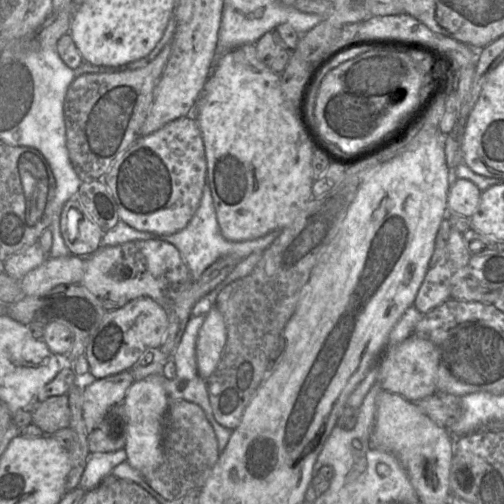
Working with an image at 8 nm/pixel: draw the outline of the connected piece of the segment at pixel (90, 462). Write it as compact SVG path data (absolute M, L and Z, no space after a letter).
M124 448L107 453L93 453L88 455L86 467L81 476L78 487L90 491L101 481L112 474L112 470L120 463L127 461Z

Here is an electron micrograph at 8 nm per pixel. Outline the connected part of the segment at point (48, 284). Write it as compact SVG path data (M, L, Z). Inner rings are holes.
M73 254L59 258L49 257L20 280L22 295L36 296L59 285L80 284L86 265L84 257Z

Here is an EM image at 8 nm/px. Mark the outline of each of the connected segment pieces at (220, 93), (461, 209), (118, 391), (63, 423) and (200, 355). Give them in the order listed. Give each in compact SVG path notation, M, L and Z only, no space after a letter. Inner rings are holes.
M246 44L234 49L223 55L214 63L211 75L207 79L196 102L196 122L199 126L204 143L207 162L207 183L212 193L217 221L222 236L226 240L233 242L254 240L264 237L273 231L281 231L291 225L312 198L314 178L311 163L315 149L301 127L295 115L295 110L288 108L288 104L286 103L281 89L280 74L272 71L266 64L258 59L255 44Z
M452 179L448 192L447 207L449 213L470 218L478 209L481 190L466 179Z
M127 370L84 386L82 413L88 433L94 430L109 407L124 401L127 390L134 382Z
M68 395L52 396L35 404L32 423L44 434L52 434L70 425L71 410Z
M217 306L206 314L201 326L197 343L196 359L199 375L207 381L220 360L226 344L226 325Z

